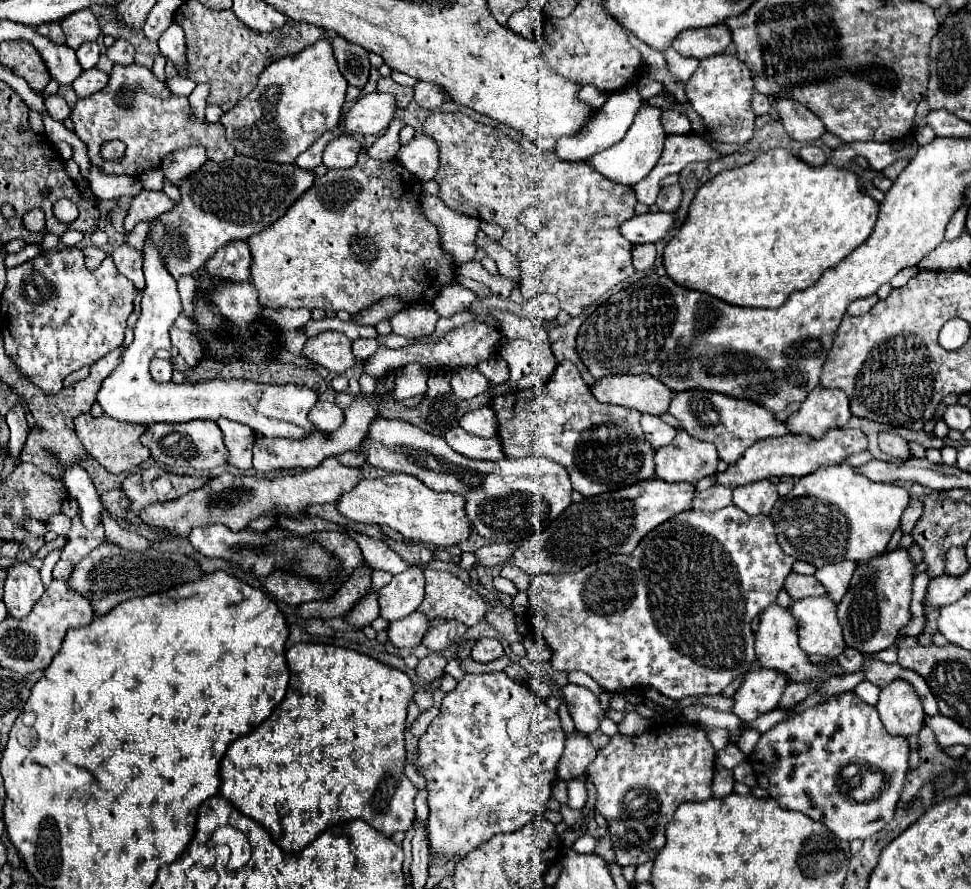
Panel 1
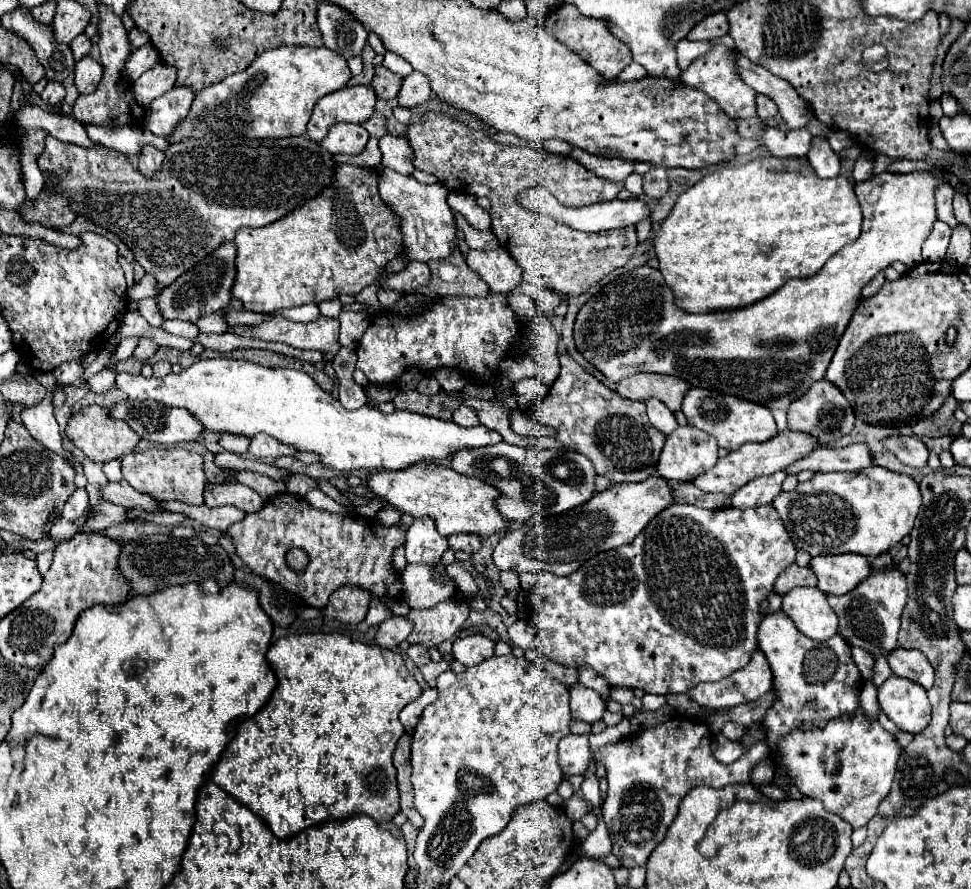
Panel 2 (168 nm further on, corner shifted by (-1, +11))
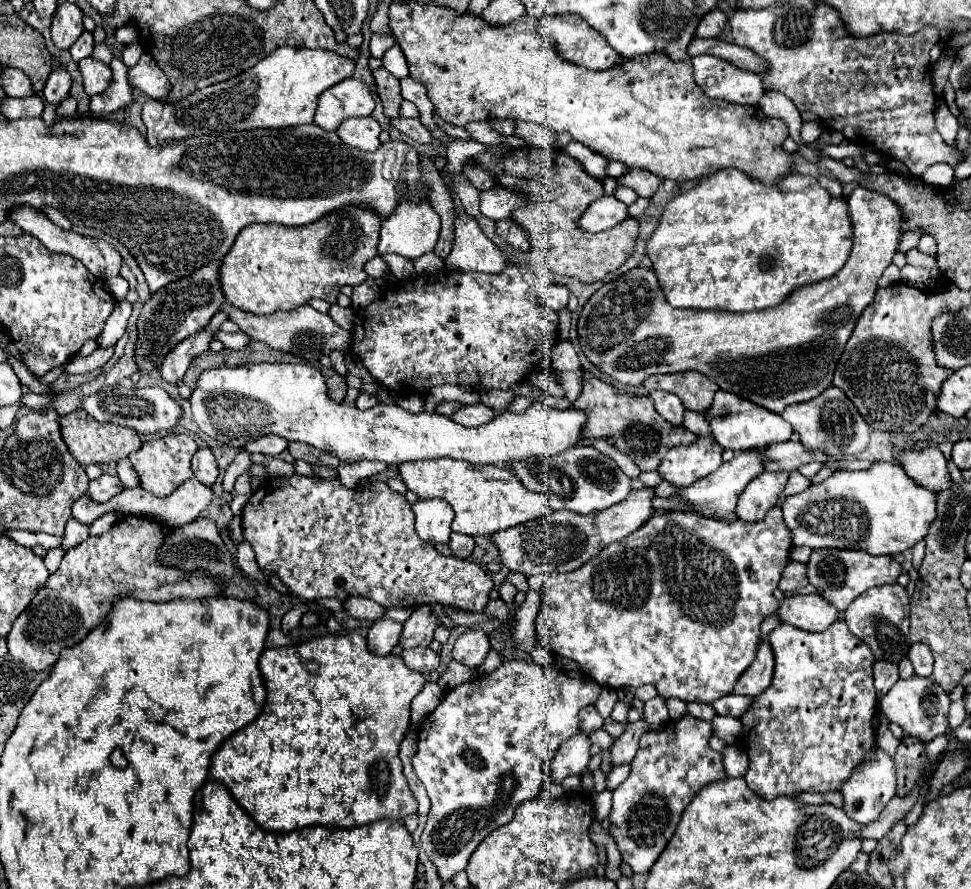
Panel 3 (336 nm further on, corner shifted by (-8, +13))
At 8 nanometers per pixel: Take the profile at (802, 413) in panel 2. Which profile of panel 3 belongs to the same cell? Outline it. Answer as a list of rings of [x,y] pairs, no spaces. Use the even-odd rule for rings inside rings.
[[[838,387],[826,389],[826,393],[822,393],[822,397],[816,397],[814,401],[804,401],[786,407],[782,417],[794,427],[794,431],[800,435],[800,443],[808,451],[820,451],[830,457],[838,457],[838,455],[856,455],[864,451],[868,445],[868,433],[870,433],[868,423],[862,419],[854,403]]]

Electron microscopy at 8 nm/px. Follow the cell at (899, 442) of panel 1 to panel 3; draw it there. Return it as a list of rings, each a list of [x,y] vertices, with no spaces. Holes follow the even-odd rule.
[[[926,447],[920,451],[898,451],[894,453],[894,459],[912,481],[932,493],[940,493],[952,487],[950,473],[946,469],[946,457],[936,447]]]

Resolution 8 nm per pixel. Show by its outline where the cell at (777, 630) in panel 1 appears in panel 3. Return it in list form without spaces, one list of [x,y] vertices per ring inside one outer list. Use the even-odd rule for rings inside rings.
[[[838,619],[822,633],[810,633],[780,623],[768,635],[768,643],[776,655],[772,683],[766,691],[752,699],[748,711],[740,717],[742,739],[750,759],[744,779],[748,787],[762,799],[774,799],[778,795],[796,797],[800,793],[838,791],[876,743],[876,731],[872,727],[872,715],[878,715],[878,697],[874,693],[872,677],[872,665],[876,659],[870,647],[850,633],[844,619]],[[818,689],[828,689],[830,693],[828,701],[820,707],[814,703]]]

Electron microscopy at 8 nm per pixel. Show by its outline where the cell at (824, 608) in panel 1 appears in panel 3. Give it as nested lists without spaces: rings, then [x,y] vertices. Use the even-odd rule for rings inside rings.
[[[818,593],[784,597],[778,609],[778,617],[782,623],[814,633],[826,631],[834,621],[838,621],[836,609],[826,603]]]

